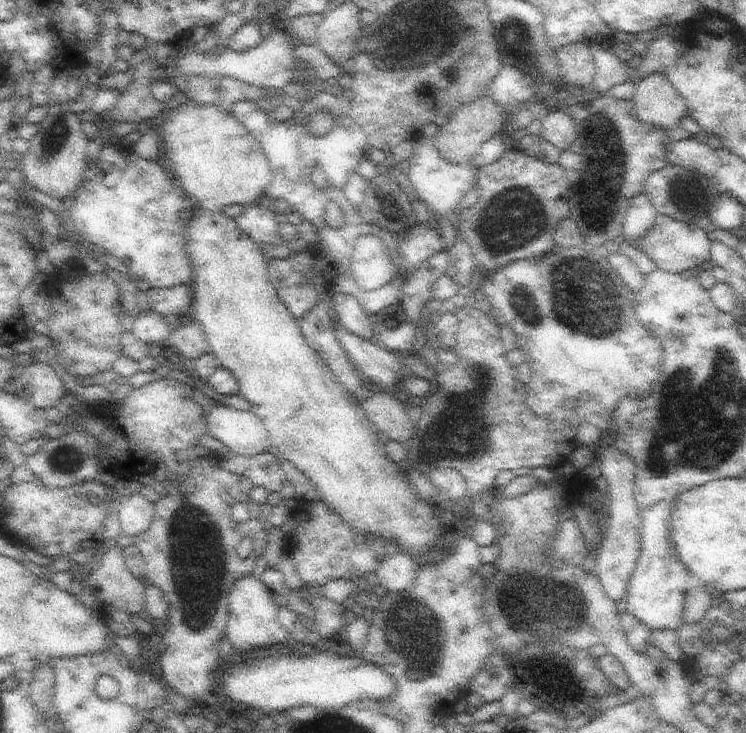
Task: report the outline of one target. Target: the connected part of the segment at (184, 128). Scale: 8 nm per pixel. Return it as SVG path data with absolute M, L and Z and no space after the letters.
M190 99L186 105L175 110L166 110L164 130L159 132L163 152L171 162L172 174L177 184L194 198L200 207L211 211L221 211L227 206L252 206L266 196L266 189L273 181L273 170L261 144L248 132L248 129L216 105L197 105Z

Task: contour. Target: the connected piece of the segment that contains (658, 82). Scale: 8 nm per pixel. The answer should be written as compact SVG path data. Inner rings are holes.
M649 74L636 83L634 106L642 123L663 128L678 128L684 116L689 115L686 99L663 74Z

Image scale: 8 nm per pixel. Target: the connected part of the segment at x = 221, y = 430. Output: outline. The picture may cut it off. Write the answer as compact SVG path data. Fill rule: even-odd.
M218 402L202 408L207 430L235 453L253 457L270 450L271 444L267 428L252 411L241 411Z

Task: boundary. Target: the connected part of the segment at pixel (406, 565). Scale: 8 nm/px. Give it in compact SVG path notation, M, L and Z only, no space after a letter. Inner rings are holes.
M404 550L394 556L386 556L376 572L380 589L397 593L412 590L420 569L416 560Z

